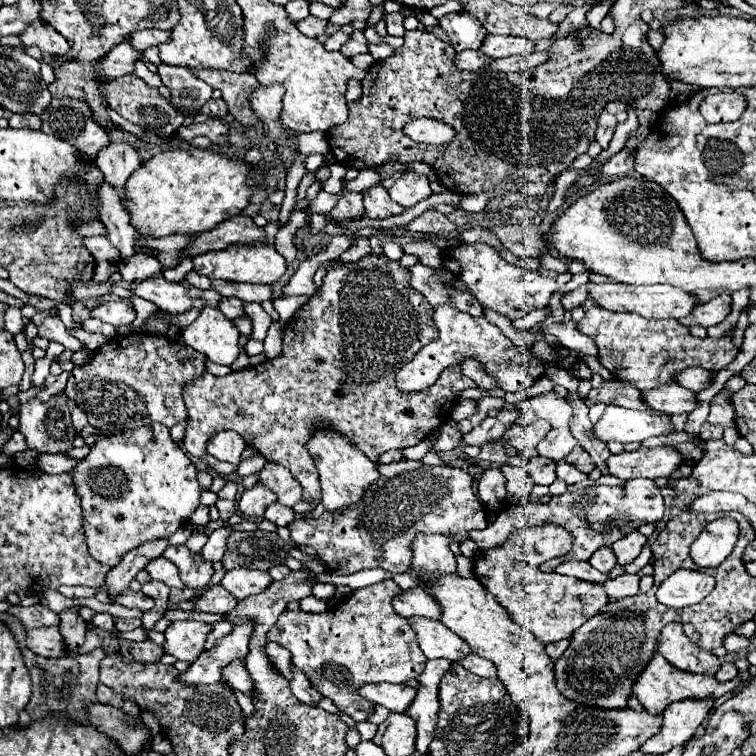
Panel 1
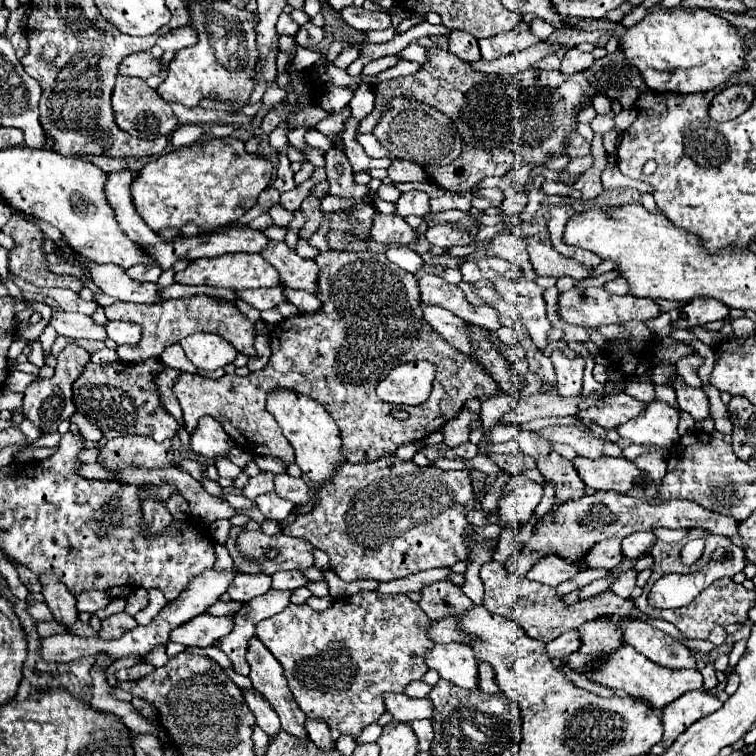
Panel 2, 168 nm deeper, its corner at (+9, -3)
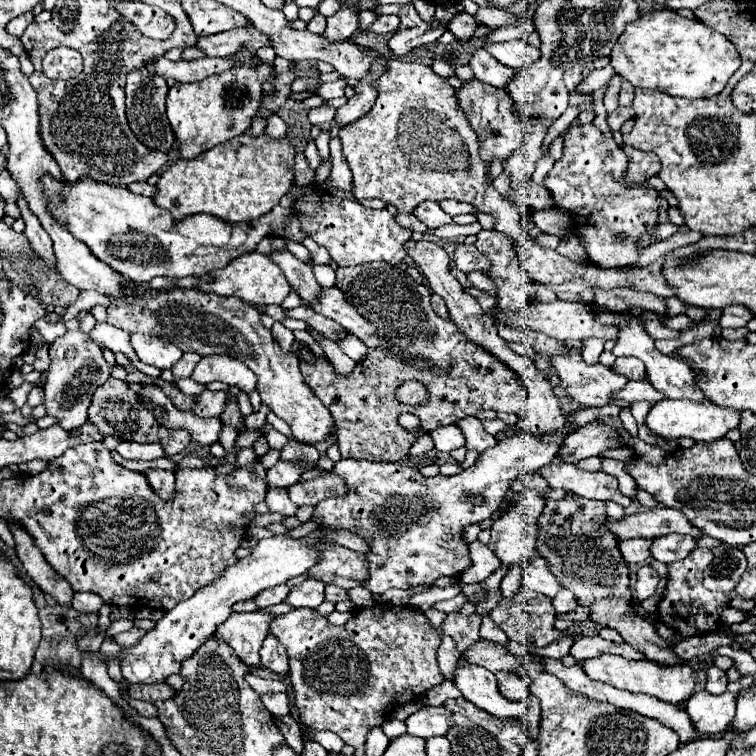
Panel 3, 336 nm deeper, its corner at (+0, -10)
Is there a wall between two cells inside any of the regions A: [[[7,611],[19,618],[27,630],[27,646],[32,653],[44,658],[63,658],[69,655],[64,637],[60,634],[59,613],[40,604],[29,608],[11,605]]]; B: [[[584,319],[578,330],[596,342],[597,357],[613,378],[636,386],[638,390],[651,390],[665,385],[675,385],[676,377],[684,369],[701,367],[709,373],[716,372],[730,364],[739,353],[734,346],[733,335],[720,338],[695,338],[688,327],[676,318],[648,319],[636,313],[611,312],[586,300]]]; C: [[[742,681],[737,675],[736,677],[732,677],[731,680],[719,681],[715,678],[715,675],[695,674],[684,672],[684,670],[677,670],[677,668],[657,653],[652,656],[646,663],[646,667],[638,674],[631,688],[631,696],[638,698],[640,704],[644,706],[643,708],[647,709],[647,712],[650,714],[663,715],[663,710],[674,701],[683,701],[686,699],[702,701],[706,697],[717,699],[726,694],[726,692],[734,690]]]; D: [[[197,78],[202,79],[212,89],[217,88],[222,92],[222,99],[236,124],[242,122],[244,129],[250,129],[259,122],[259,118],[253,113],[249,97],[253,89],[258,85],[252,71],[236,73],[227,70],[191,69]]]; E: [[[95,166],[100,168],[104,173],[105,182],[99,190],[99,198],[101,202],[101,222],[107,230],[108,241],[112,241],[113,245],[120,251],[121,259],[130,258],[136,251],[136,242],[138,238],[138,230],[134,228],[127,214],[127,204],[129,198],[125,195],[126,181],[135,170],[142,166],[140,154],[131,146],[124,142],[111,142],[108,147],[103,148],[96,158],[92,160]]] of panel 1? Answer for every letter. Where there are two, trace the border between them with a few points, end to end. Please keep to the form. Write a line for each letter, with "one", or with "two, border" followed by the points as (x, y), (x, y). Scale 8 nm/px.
A: two, border (58, 626), (41, 626), (27, 630)
B: one
C: one
D: one
E: two, border (105, 181), (115, 190), (119, 202), (126, 209)

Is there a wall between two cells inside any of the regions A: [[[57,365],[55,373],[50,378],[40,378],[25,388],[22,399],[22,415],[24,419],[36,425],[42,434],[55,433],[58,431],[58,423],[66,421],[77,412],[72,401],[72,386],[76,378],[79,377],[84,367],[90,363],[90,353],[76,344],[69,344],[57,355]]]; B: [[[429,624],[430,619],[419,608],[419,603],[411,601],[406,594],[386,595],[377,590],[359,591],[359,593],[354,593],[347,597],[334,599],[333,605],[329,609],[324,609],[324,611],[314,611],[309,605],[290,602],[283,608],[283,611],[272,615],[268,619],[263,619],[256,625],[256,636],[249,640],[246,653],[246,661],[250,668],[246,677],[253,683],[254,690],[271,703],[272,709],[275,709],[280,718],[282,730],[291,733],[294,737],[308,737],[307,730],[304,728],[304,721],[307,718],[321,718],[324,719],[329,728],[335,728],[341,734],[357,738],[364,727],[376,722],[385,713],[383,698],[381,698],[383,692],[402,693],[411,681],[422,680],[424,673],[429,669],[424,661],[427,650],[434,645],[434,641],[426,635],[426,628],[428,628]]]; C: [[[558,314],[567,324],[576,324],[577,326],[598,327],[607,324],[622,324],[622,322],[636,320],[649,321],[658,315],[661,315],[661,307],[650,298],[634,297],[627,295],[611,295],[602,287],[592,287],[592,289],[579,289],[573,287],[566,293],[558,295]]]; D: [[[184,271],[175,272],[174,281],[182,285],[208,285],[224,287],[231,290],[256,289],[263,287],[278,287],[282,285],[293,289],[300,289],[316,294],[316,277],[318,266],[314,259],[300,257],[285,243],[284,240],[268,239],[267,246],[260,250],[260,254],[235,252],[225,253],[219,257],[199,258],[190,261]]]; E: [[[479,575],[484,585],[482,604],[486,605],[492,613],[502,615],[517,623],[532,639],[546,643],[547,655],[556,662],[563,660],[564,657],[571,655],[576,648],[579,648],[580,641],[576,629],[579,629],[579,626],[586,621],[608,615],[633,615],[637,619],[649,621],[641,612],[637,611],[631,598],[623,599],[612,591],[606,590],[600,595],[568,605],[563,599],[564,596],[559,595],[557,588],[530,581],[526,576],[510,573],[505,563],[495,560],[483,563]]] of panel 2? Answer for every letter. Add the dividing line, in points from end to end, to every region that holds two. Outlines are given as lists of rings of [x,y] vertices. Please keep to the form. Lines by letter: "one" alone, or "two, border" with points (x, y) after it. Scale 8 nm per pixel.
A: one
B: two, border (256, 636), (282, 667), (288, 688), (296, 704), (307, 717)
C: one
D: two, border (260, 253), (278, 271), (281, 282)
E: two, border (575, 630), (565, 631), (546, 644)

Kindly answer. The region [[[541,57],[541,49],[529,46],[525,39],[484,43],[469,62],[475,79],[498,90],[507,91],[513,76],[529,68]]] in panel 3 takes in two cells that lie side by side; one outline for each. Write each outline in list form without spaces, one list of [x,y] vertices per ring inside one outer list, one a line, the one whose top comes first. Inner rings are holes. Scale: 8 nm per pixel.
[[[525,39],[484,43],[483,47],[500,64],[518,71],[529,68],[541,57],[541,49],[529,46]]]
[[[484,47],[475,50],[469,62],[469,68],[472,69],[475,79],[480,83],[505,91],[513,76],[519,73],[518,70],[500,64]]]

